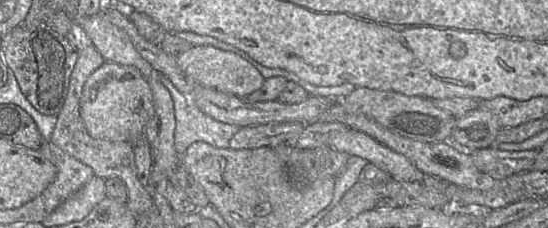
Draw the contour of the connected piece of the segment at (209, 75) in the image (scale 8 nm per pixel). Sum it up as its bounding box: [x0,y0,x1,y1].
[176,46,265,98]

